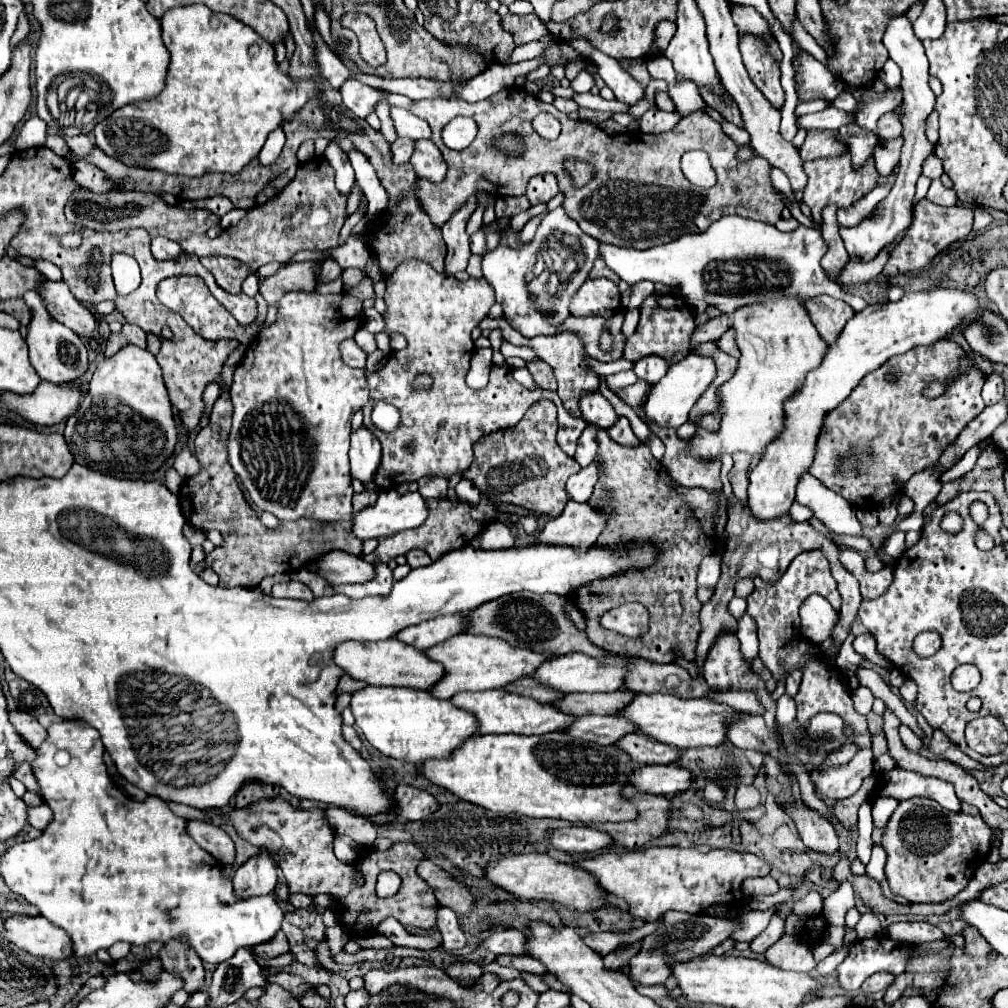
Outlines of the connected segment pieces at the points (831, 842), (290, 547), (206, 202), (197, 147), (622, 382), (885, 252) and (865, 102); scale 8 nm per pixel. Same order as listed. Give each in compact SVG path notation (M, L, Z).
M764 755L764 765L766 765L768 777L776 779L782 785L776 801L794 819L806 849L816 851L816 853L826 853L826 855L840 853L840 843L838 843L834 827L820 813L808 809L800 799L798 801L794 799L790 779L786 775L782 775L782 767L778 765L778 761L772 755Z
M222 393L218 401L214 403L210 423L208 427L200 429L196 435L196 459L200 463L200 473L190 477L180 487L180 505L182 509L194 509L188 517L188 523L192 525L210 525L206 529L214 529L214 525L228 525L224 535L224 545L216 547L212 553L206 555L206 563L210 569L218 573L219 585L225 588L256 587L260 581L268 575L276 573L294 573L302 567L306 567L310 561L318 559L320 555L326 555L330 551L346 551L350 555L362 553L362 541L354 535L350 535L350 523L316 523L310 519L298 519L298 521L282 521L276 531L268 529L260 523L254 509L246 503L236 475L232 467L228 465L228 453L226 453L226 437L230 433L230 419L232 419L232 403L230 395Z
M208 197L208 199L200 199L198 205L194 205L194 209L208 209L218 217L222 217L232 209L232 203L226 197Z
M190 5L178 6L170 11L166 11L166 15L162 15L160 19L160 27L162 27L162 41L166 45L166 49L170 51L170 65L168 65L168 73L166 73L166 85L164 89L154 97L154 99L144 99L138 103L128 103L126 107L120 107L118 111L114 111L106 121L98 123L94 127L94 135L96 135L96 145L110 157L120 159L122 163L130 165L130 167L146 167L146 169L160 169L164 173L172 173L172 175L188 175L188 177L198 177L204 173L240 173L242 167L252 161L254 157L258 157L266 137L270 131L274 131L276 127L280 127L282 119L290 119L308 99L318 97L320 91L312 81L300 81L298 85L292 83L292 79L286 73L278 71L278 63L274 57L274 47L270 43L266 43L258 33L254 33L250 27L246 27L242 21L230 17L230 15L214 15L206 5Z
M632 370L622 371L606 377L607 384L612 391L622 389L632 383L635 383L638 378Z
M907 229L901 232L893 242L880 252L876 259L870 262L849 261L840 273L838 282L843 285L861 285L875 279L883 270L889 258L889 252L894 249L904 237Z
M846 85L846 91L850 91L858 103L858 111L856 111L856 121L860 127L872 131L874 135L877 132L877 123L882 113L896 109L902 103L902 91L900 87L890 89L890 93L880 95L876 99L870 99L866 95L866 91L862 87L856 85Z

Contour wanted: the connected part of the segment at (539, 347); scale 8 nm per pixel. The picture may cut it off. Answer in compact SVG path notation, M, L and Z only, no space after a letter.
M486 317L480 325L478 325L482 331L484 329L500 329L502 331L502 337L504 341L512 343L512 345L526 345L530 349L534 349L538 353L538 357L542 357L546 363L552 365L554 369L554 377L558 381L558 395L562 399L562 405L566 407L566 411L570 411L572 415L576 417L582 417L582 413L578 411L578 399L582 399L582 393L588 395L590 391L598 391L600 387L600 377L596 373L592 373L586 365L584 365L584 345L580 343L578 335L574 333L562 333L558 337L546 337L546 335L538 335L538 337L532 337L532 339L526 339L522 337L516 329L512 329L504 319L492 319L492 317Z

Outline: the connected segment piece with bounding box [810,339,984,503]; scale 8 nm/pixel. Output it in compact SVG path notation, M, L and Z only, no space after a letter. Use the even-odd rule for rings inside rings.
M940 339L938 343L932 343L930 347L914 347L914 351L908 351L906 355L888 359L878 371L868 373L858 383L858 387L850 393L850 397L838 409L826 415L822 433L818 437L816 457L810 467L810 475L820 479L826 487L842 495L846 501L854 503L856 499L870 499L876 495L878 497L894 495L898 489L902 489L900 479L896 479L896 473L904 477L904 485L906 485L906 481L914 473L926 467L934 467L942 451L954 443L954 439L966 427L966 423L970 423L984 409L984 401L980 397L984 375L982 371L978 371L978 367L974 367L972 371L956 379L942 397L926 399L922 395L922 389L932 379L946 379L958 367L958 361L964 353L966 351L954 341Z

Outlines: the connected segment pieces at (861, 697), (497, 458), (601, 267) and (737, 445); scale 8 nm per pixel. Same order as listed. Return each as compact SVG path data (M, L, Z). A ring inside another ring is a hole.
M858 687L854 693L852 693L852 701L854 701L854 709L862 715L868 715L872 711L872 701L874 701L874 695L870 693L868 687Z
M546 399L536 401L518 425L504 431L494 431L474 445L474 461L470 469L464 471L464 477L474 481L480 493L494 503L514 503L540 515L558 517L568 503L564 489L566 479L580 471L580 465L560 451L556 443L556 429L558 423L554 403ZM512 471L546 471L546 475L526 479L512 487Z
M596 259L594 261L594 267L592 267L592 271L589 274L590 278L600 278L600 277L610 277L616 285L620 283L620 279L618 279L618 275L614 273L614 271L610 271L604 263L602 263L602 259Z
M774 299L764 305L742 307L732 315L732 327L736 329L736 341L742 357L738 361L738 371L734 373L734 377L728 383L724 383L718 391L718 397L722 401L720 431L710 433L704 429L696 429L688 445L688 451L702 459L720 459L722 453L732 455L736 451L746 451L750 455L764 455L764 449L768 447L768 443L784 427L784 409L782 409L784 401L798 391L806 371L812 371L814 367L818 367L828 351L826 341L820 339L816 327L810 323L808 313L804 311L804 301L798 301L798 299Z

